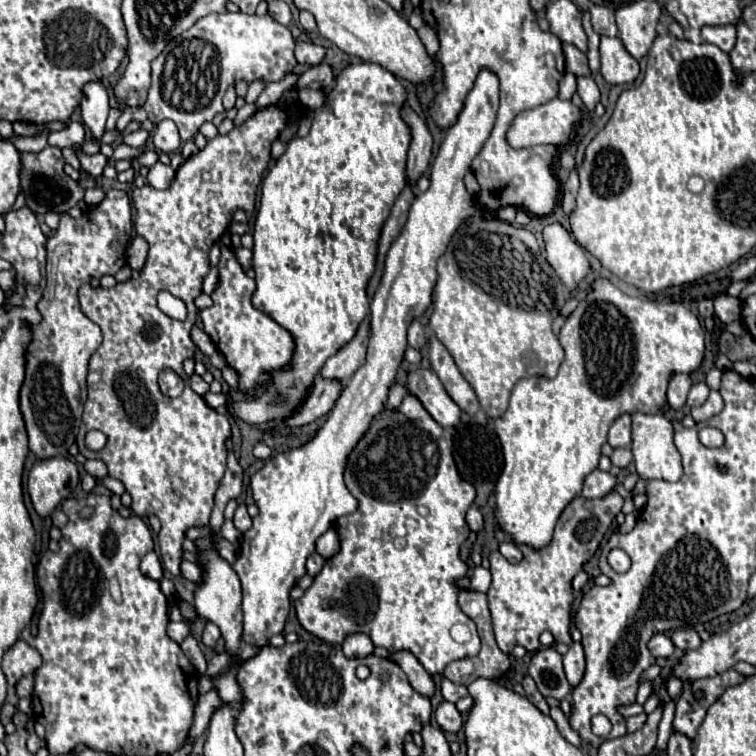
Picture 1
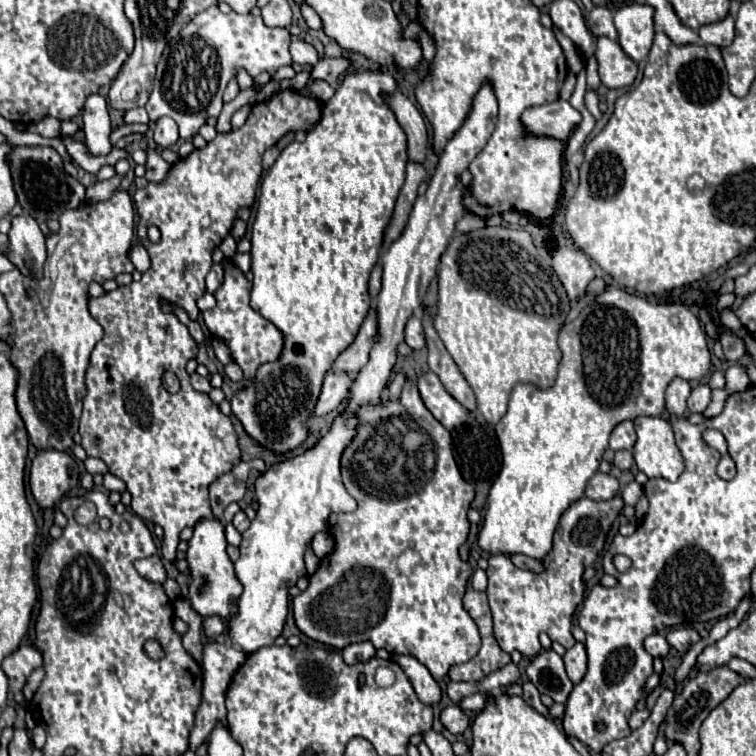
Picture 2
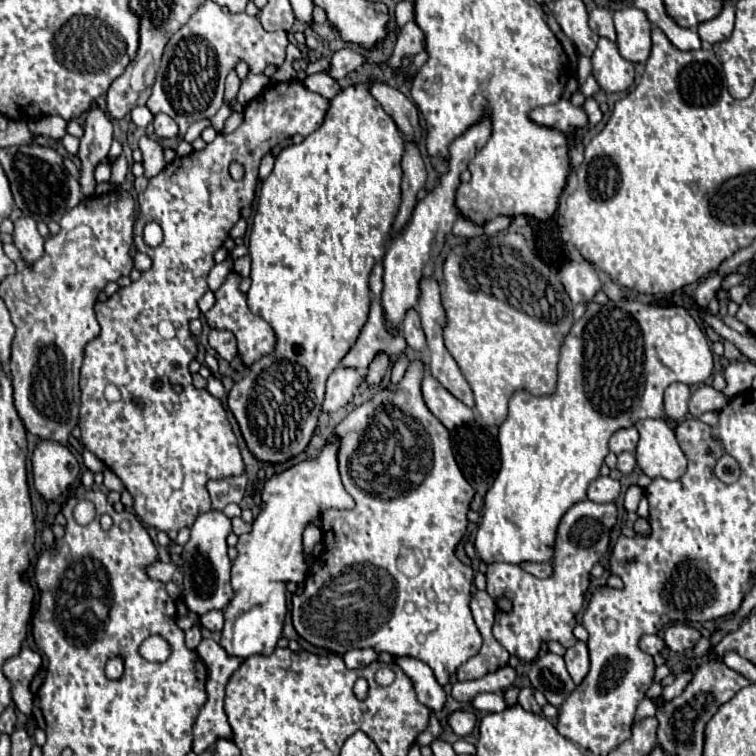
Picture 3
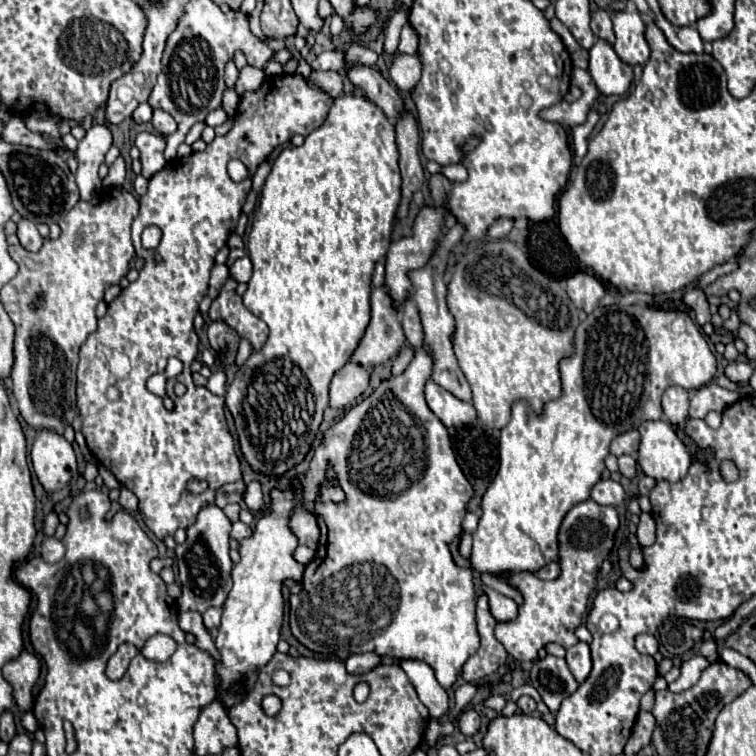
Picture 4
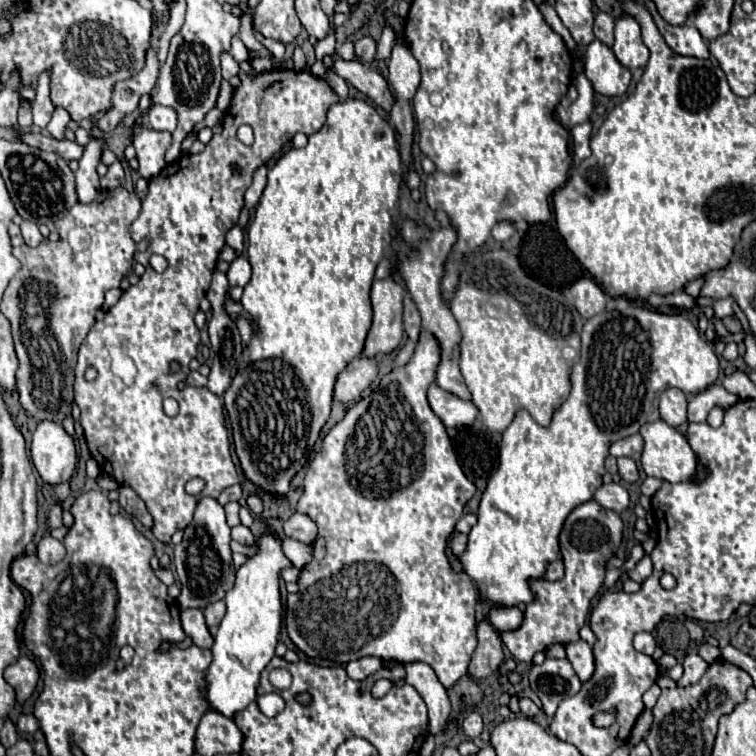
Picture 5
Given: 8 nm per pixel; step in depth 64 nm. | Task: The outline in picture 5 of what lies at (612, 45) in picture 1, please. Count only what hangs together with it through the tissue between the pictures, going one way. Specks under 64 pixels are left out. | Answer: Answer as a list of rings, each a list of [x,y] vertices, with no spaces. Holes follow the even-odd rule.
[[[594,40],[586,48],[586,60],[584,60],[584,72],[588,80],[592,82],[594,90],[604,96],[622,96],[630,86],[630,70],[622,66],[614,52],[602,44],[600,40]]]

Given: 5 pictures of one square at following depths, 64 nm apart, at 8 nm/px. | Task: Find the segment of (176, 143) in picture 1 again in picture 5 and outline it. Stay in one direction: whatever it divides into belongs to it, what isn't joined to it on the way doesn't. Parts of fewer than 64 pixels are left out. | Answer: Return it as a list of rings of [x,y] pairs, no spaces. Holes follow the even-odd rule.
[[[152,106],[150,114],[148,114],[148,124],[154,130],[174,132],[174,128],[176,128],[176,112],[172,108],[166,108],[166,106]]]

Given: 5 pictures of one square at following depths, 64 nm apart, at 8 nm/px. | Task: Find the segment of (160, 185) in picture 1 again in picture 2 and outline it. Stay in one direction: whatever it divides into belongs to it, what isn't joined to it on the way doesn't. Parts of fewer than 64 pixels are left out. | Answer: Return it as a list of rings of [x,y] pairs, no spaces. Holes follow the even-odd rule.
[[[148,150],[146,178],[148,178],[150,182],[154,182],[154,184],[164,184],[170,168],[172,168],[172,166],[170,166],[168,162],[164,162],[156,150]]]

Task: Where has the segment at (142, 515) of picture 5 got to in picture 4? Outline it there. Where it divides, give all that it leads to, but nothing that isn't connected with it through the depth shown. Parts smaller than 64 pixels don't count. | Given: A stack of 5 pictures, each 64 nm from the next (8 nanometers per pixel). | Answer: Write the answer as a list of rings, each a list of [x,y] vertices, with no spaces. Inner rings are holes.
[[[122,488],[122,490],[120,490],[120,504],[122,504],[124,510],[138,512],[138,498],[136,498],[128,488]]]

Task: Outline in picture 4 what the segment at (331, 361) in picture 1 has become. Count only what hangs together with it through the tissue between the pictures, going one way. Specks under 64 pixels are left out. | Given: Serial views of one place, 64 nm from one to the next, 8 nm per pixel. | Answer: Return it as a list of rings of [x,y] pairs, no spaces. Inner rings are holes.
[[[386,288],[372,290],[372,318],[370,324],[352,354],[352,362],[374,368],[396,356],[404,346],[404,332],[398,322],[398,312],[392,308],[392,302],[386,294]]]

